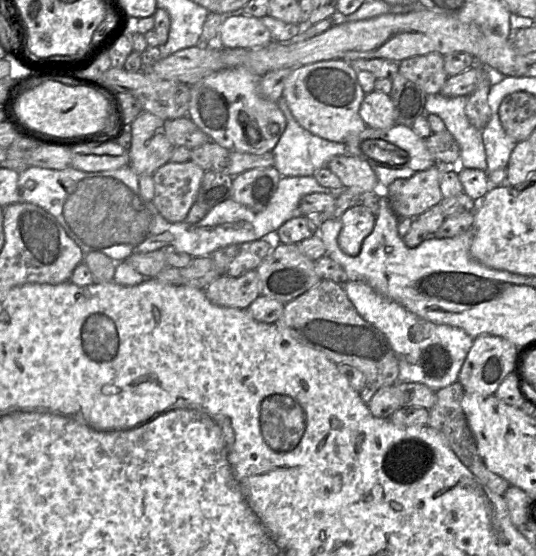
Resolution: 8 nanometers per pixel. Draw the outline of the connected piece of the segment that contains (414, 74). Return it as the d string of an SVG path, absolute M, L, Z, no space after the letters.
M428 53L399 62L399 73L421 87L427 95L441 91L448 75L444 69L444 55Z

